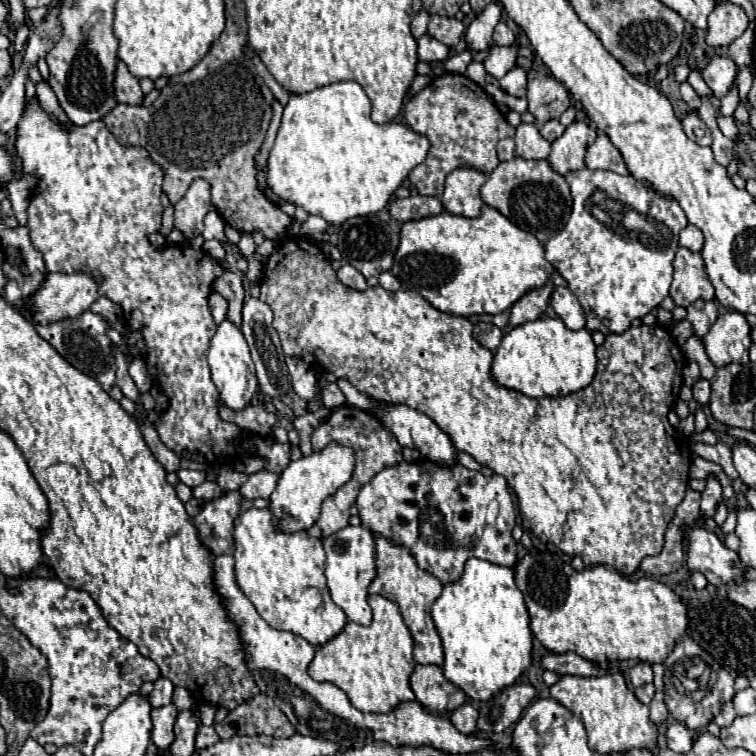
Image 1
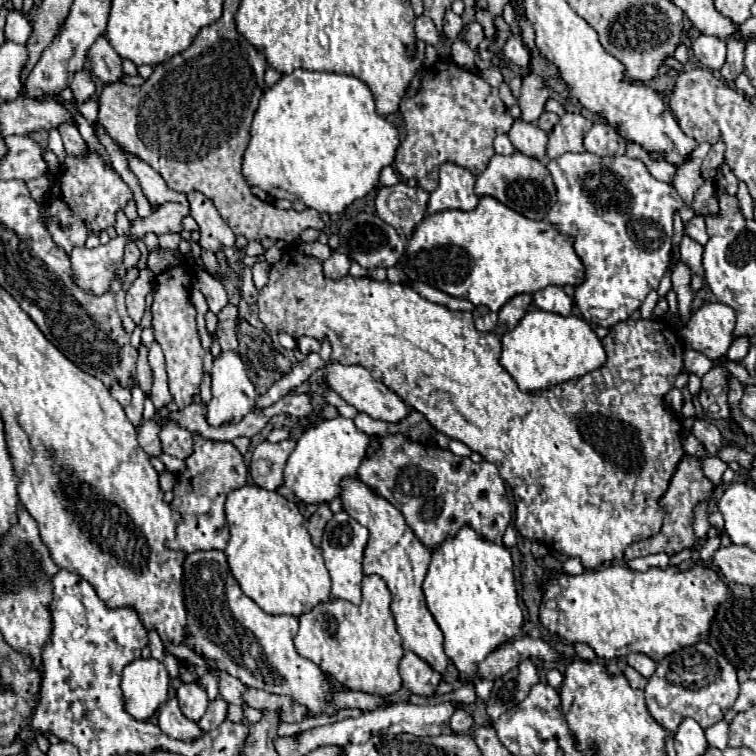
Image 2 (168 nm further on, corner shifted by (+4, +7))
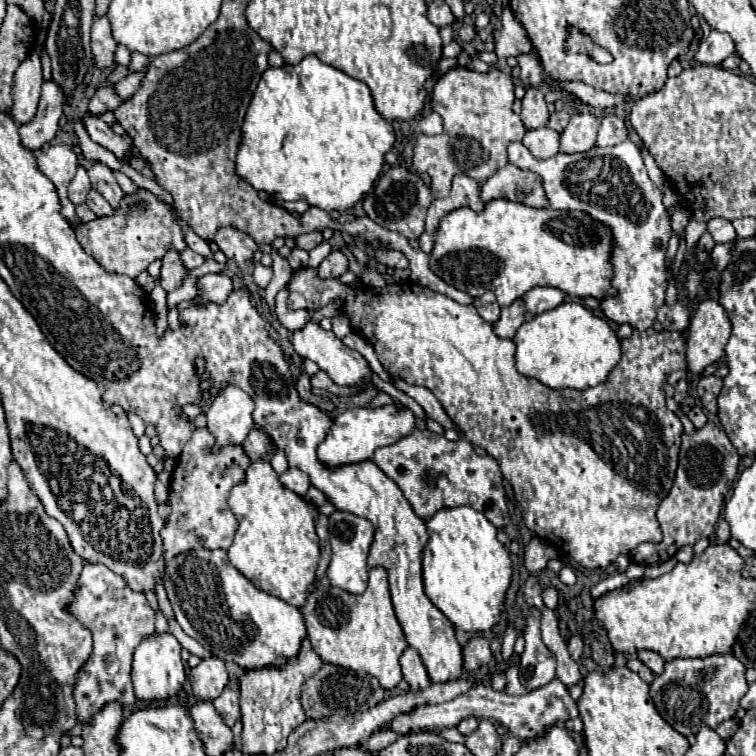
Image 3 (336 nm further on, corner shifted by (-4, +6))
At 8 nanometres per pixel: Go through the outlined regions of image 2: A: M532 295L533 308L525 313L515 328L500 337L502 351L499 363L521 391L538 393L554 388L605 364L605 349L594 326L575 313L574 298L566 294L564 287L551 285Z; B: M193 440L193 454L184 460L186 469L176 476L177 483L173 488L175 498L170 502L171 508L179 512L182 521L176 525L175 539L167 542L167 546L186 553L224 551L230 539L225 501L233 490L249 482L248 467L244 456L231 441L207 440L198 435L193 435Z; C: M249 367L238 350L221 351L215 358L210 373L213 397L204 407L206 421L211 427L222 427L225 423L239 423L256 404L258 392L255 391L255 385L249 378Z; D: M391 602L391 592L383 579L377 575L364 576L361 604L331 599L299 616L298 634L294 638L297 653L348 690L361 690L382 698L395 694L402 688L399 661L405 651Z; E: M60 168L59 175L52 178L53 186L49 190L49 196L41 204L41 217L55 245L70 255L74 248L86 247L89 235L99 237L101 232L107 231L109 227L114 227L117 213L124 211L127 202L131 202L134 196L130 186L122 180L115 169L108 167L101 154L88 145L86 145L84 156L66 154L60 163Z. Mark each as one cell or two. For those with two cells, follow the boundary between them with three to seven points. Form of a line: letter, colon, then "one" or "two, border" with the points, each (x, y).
A: two, border (533, 308), (545, 309), (561, 315), (569, 315), (574, 312)
B: one
C: one
D: one
E: one

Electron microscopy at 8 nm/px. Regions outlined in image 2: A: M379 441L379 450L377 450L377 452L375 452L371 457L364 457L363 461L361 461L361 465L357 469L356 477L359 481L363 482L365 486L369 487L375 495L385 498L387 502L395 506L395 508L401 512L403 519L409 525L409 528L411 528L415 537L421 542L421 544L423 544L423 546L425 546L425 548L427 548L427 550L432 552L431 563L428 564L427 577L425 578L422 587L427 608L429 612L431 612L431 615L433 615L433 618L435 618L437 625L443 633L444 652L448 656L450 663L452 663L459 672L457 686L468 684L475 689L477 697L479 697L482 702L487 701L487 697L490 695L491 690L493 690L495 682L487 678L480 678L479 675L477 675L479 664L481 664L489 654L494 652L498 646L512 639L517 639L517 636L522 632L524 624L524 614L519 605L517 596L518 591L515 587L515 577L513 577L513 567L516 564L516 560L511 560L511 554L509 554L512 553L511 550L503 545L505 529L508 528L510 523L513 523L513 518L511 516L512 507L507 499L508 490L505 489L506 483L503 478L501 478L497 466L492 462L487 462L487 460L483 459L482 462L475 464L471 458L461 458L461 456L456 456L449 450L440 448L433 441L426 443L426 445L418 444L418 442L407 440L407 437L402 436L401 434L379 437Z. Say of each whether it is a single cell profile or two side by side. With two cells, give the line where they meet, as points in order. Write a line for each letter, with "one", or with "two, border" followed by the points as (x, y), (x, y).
A: two, border (502, 545), (484, 539), (465, 524), (432, 553)

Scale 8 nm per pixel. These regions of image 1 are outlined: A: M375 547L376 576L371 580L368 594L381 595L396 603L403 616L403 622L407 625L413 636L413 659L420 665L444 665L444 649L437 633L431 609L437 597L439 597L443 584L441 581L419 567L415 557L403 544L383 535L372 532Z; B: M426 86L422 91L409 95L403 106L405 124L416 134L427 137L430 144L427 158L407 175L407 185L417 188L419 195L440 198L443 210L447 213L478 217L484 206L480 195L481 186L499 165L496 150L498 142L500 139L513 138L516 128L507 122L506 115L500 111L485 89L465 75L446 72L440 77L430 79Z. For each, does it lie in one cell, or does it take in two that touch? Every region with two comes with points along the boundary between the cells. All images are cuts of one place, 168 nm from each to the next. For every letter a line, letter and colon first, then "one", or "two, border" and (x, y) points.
A: one
B: two, border (487, 176), (476, 168), (459, 166), (444, 179), (443, 192), (440, 197)

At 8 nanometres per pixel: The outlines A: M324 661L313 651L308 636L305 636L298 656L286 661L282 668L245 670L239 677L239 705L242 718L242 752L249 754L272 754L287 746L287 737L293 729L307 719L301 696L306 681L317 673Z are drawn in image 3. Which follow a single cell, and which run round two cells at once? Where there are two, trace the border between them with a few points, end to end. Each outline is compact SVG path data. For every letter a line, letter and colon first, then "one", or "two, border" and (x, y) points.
A: one

